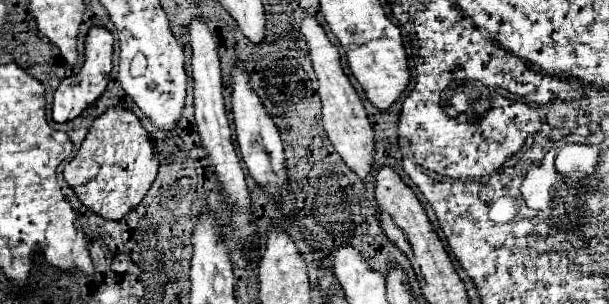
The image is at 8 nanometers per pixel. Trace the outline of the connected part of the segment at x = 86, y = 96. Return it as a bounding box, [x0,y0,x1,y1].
[52,26,114,122]

